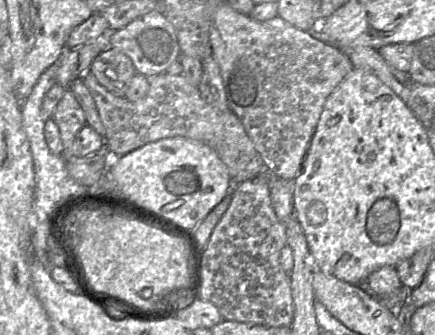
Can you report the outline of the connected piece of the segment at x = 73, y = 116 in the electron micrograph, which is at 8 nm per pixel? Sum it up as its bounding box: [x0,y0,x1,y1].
[52,89,86,161]

